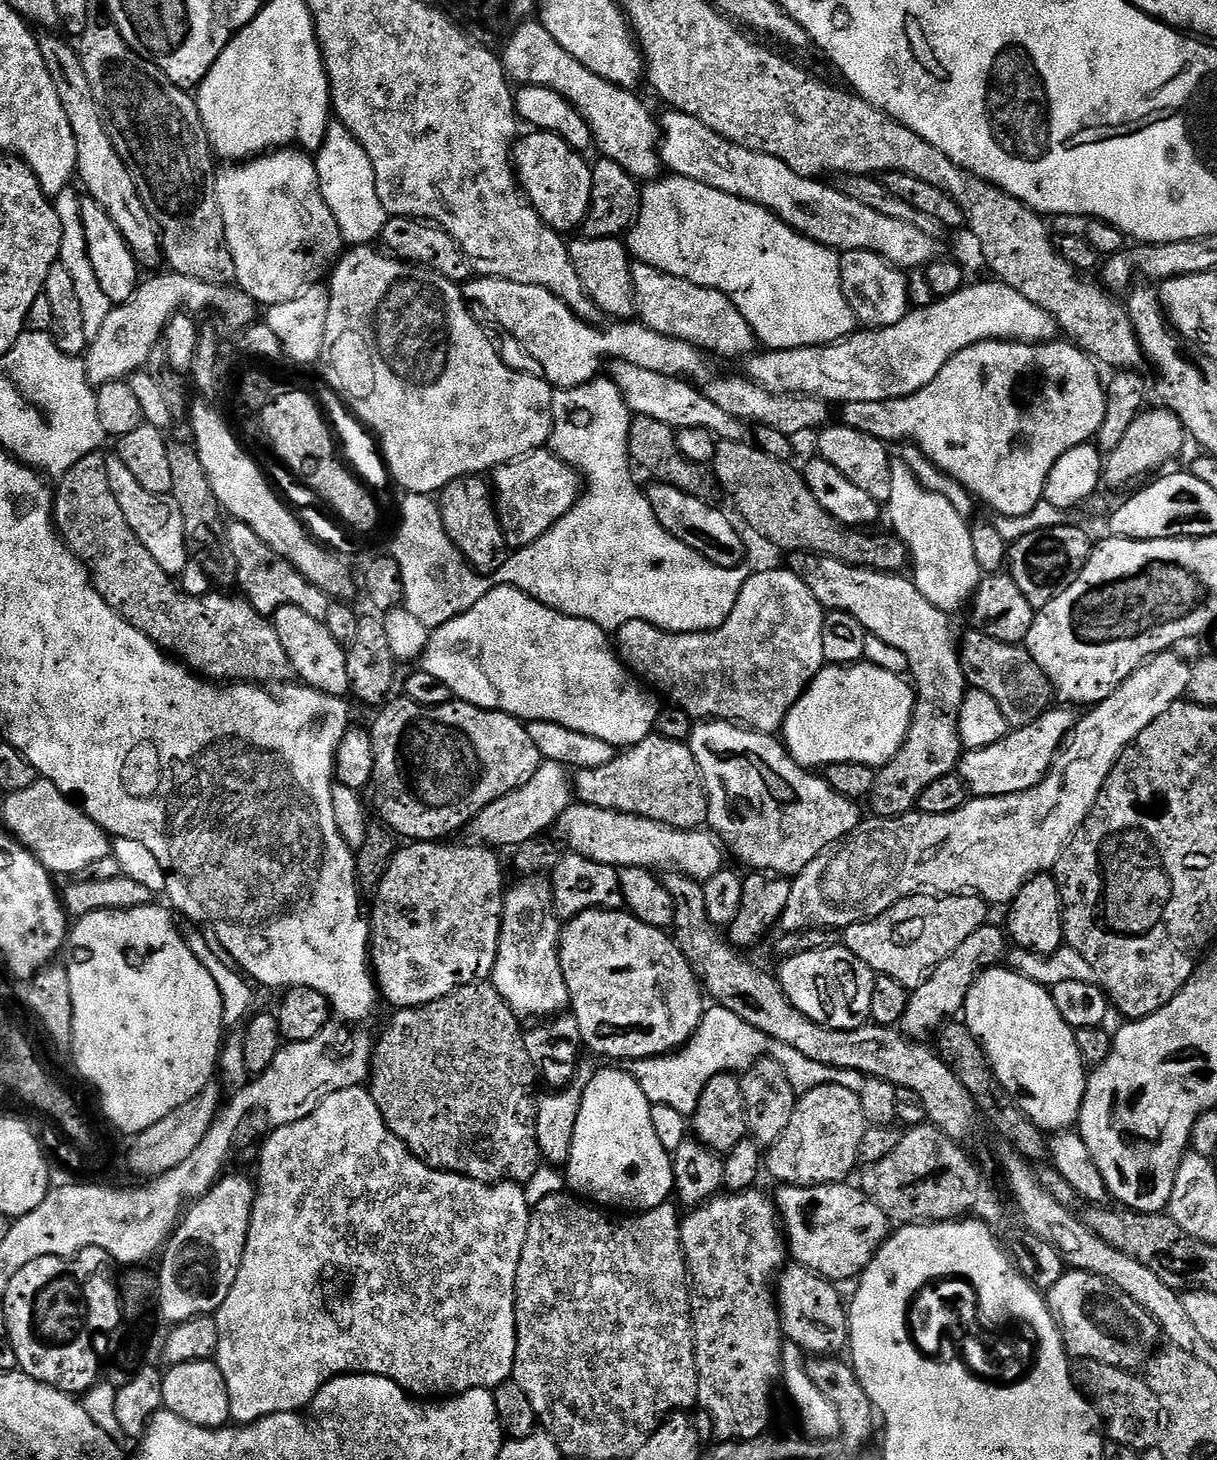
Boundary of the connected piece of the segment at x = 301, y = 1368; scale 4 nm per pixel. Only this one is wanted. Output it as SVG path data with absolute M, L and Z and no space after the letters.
M364 1086L338 1090L334 1094L330 1094L330 1098L326 1098L313 1112L306 1114L306 1118L269 1131L267 1136L268 1141L265 1142L264 1149L260 1152L260 1180L255 1181L256 1199L252 1201L252 1217L246 1234L246 1246L242 1254L242 1262L238 1266L234 1286L230 1286L230 1294L226 1294L226 1302L222 1302L222 1306L214 1313L216 1329L218 1330L218 1344L214 1363L219 1368L220 1376L223 1378L224 1386L228 1391L229 1417L237 1425L243 1426L253 1424L255 1420L261 1420L264 1416L273 1416L279 1412L299 1412L307 1409L323 1384L330 1382L335 1376L350 1376L354 1372L390 1378L399 1388L404 1389L405 1392L416 1398L451 1398L461 1392L469 1392L475 1388L495 1390L497 1386L505 1383L511 1377L512 1367L516 1361L516 1275L518 1274L518 1262L522 1254L522 1246L526 1242L526 1230L528 1229L528 1217L530 1215L530 1200L528 1204L527 1198L524 1197L525 1189L521 1185L511 1182L479 1184L476 1180L468 1179L467 1176L458 1176L454 1172L440 1172L437 1168L428 1167L417 1156L413 1156L411 1150L384 1124L384 1119L374 1102L371 1091Z

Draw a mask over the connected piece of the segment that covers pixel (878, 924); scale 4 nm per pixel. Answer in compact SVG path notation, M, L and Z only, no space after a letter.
M975 894L908 896L881 916L843 929L842 944L861 965L873 968L877 977L888 976L911 990L986 923L988 911L989 905Z

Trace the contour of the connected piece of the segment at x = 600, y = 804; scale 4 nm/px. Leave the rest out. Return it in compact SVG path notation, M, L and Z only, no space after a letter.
M655 734L646 737L633 748L623 749L606 766L582 768L574 776L574 796L581 804L589 804L602 810L625 812L664 824L668 828L696 830L707 821L708 805L698 783L696 759L690 754L687 743L667 740Z

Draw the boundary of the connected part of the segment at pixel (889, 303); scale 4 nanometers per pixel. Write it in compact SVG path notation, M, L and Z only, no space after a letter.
M866 250L843 253L838 275L842 294L865 329L894 326L894 322L902 322L902 318L910 311L907 275L901 269L893 268L878 254Z

